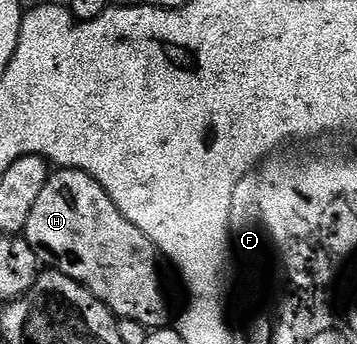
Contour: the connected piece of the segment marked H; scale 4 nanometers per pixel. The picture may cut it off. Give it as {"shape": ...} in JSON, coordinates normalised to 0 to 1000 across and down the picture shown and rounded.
{"shape":[[[162,491],[140,503],[98,605],[76,640],[64,689],[98,721],[106,753],[129,776],[154,779],[176,802],[199,802],[255,846],[280,878],[291,878],[328,924],[389,930],[389,942],[420,953],[451,953],[473,924],[473,878],[451,834],[451,785],[440,776],[445,730],[409,686],[311,581],[311,570],[238,494]]]}

